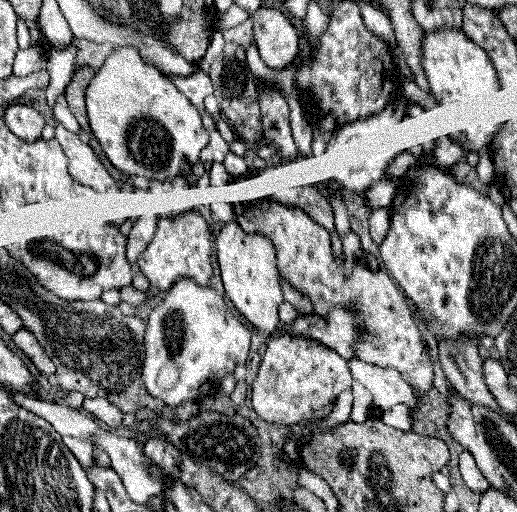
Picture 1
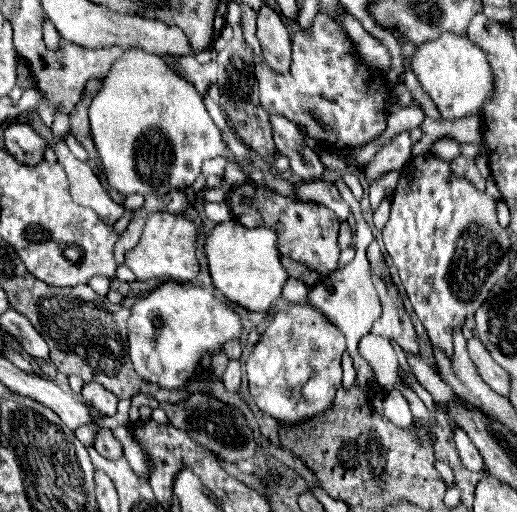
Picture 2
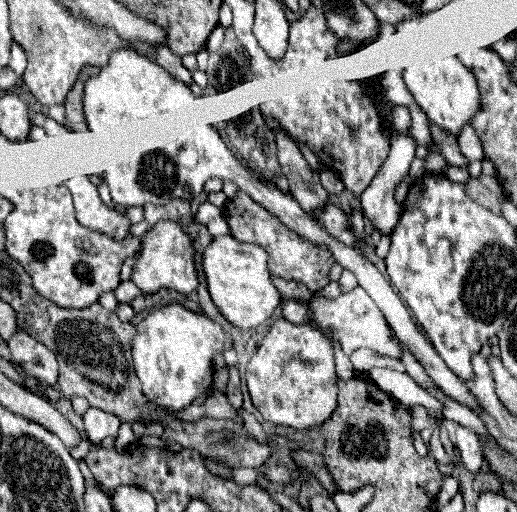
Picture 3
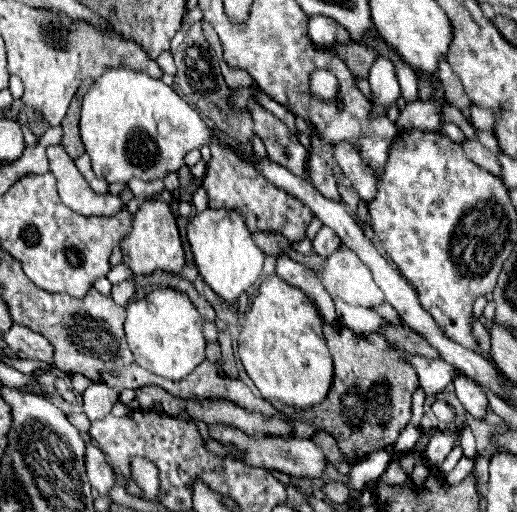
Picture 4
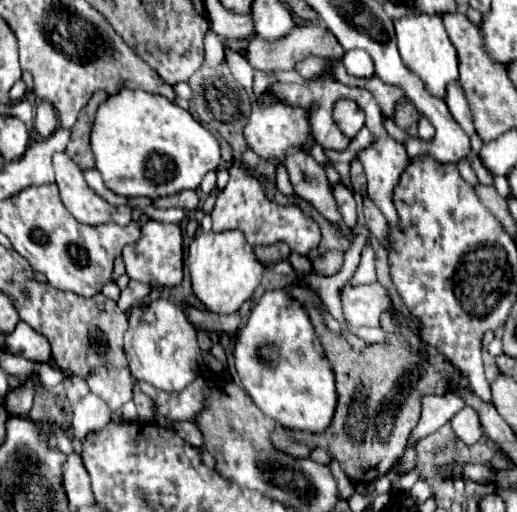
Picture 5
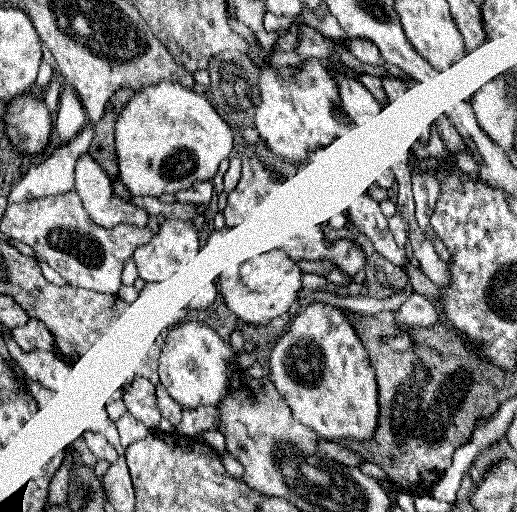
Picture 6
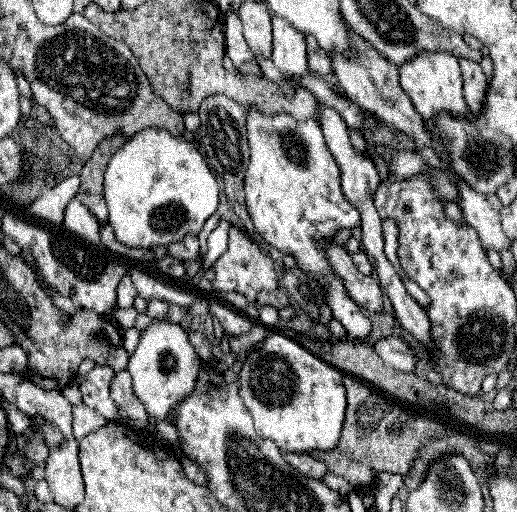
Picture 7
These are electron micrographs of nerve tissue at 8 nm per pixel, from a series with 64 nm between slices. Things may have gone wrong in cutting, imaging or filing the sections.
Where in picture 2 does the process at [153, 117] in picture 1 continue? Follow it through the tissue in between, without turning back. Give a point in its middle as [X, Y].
[153, 135]

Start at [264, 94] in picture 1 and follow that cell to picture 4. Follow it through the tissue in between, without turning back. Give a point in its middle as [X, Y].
[282, 146]

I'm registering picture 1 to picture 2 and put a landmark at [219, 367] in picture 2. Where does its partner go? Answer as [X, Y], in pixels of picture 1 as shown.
[225, 384]

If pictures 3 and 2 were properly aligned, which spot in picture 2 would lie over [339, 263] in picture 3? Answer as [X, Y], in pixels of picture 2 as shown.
[343, 239]

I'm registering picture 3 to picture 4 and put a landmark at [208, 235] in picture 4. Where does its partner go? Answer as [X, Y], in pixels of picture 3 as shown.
[219, 267]

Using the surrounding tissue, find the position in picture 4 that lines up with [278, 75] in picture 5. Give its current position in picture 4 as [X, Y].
[242, 43]

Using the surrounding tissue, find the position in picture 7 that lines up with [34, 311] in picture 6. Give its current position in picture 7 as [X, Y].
[21, 330]

